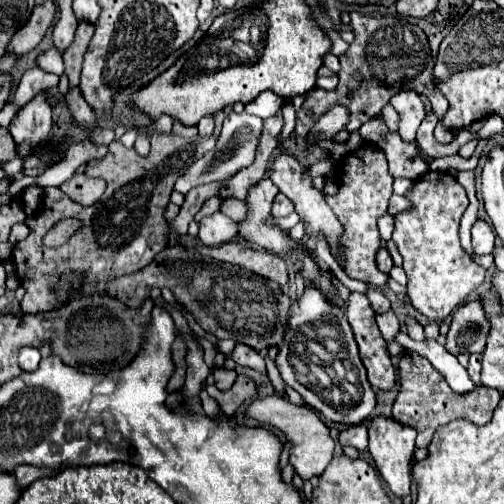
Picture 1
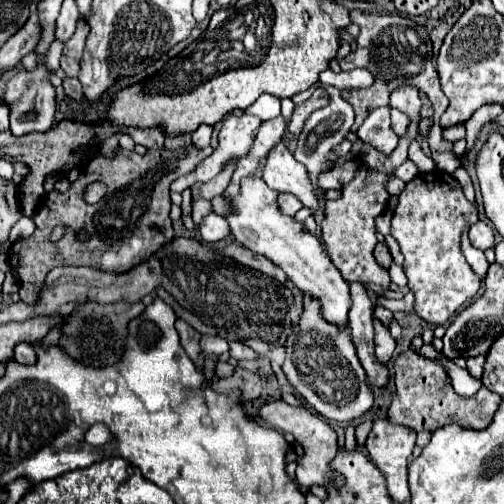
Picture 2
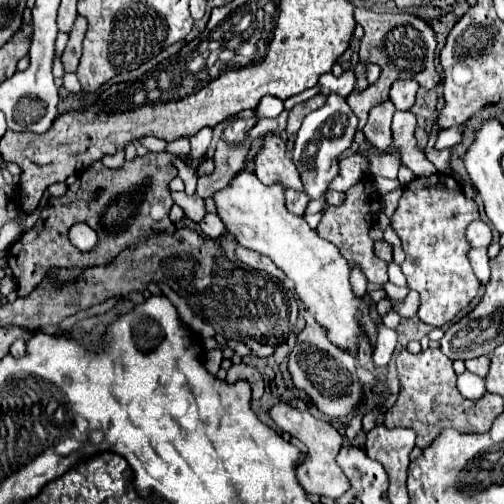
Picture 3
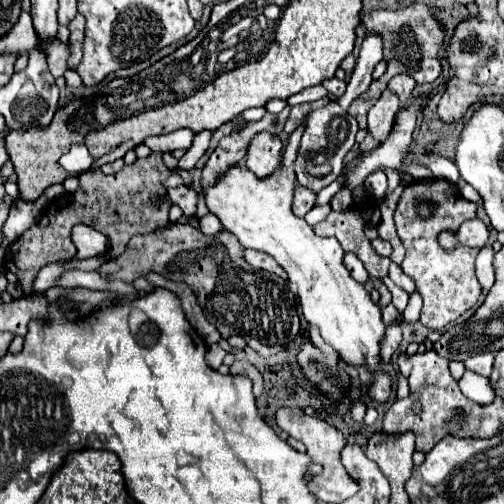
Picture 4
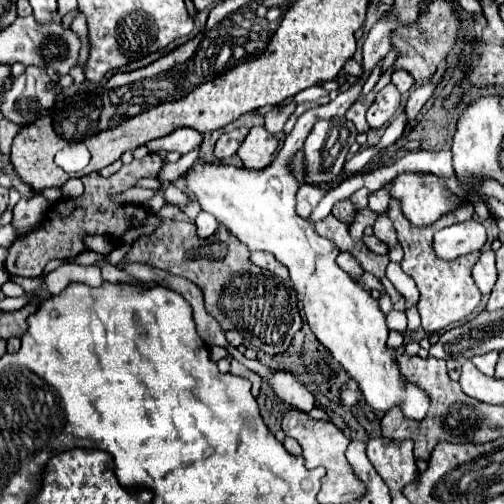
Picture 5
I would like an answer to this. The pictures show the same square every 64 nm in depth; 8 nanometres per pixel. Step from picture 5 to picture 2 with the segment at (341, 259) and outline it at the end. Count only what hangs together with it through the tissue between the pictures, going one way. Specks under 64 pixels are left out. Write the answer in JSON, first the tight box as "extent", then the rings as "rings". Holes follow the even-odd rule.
{"extent":[348,282,376,358],"rings":[[[352,282],[350,284],[350,296],[352,296],[352,308],[348,312],[348,326],[352,340],[358,350],[358,358],[376,358],[374,352],[374,324],[372,324],[372,300],[366,294],[364,284]]]}

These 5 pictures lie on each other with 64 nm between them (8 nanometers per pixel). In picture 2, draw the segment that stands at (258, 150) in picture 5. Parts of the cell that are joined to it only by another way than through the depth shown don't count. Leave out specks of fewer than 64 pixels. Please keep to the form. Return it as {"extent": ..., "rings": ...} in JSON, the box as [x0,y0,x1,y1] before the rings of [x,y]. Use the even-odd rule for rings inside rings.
{"extent":[262,142,320,216],"rings":[[[282,142],[268,154],[262,178],[270,188],[296,196],[304,208],[312,210],[312,216],[318,214],[320,196],[316,196],[316,188],[308,180],[308,170]]]}

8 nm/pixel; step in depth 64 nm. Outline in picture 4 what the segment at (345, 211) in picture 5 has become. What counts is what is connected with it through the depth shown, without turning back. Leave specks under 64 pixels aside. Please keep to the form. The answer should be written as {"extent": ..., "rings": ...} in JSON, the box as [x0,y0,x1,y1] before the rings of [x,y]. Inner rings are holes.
{"extent":[330,188,352,210],"rings":[[[342,188],[338,194],[332,196],[330,206],[332,206],[332,210],[348,210],[352,206],[352,192]]]}

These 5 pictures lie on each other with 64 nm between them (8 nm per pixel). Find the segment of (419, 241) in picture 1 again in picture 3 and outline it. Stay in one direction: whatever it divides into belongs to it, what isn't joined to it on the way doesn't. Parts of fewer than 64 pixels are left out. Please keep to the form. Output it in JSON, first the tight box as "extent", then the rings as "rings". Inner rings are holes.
{"extent":[392,172,480,328],"rings":[[[436,172],[432,176],[422,176],[422,178],[414,178],[410,184],[404,186],[404,192],[400,196],[398,208],[392,216],[392,228],[398,234],[398,238],[402,240],[402,248],[406,252],[406,260],[402,264],[402,272],[408,278],[408,288],[416,290],[420,294],[420,308],[418,308],[418,318],[430,326],[442,328],[446,324],[450,324],[458,312],[466,310],[472,300],[478,294],[480,288],[480,280],[474,276],[468,256],[466,252],[470,250],[470,244],[464,236],[466,226],[478,220],[478,206],[474,200],[464,196],[462,184],[444,172]]]}

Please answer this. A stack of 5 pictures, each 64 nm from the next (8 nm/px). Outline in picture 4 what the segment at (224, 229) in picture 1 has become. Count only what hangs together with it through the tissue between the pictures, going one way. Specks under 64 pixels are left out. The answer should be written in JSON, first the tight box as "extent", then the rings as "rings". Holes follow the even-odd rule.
{"extent":[198,214,222,234],"rings":[[[214,214],[202,216],[202,218],[198,220],[198,224],[200,224],[200,230],[202,230],[204,234],[216,234],[216,232],[222,230],[222,224],[220,224],[220,220],[218,220]]]}

